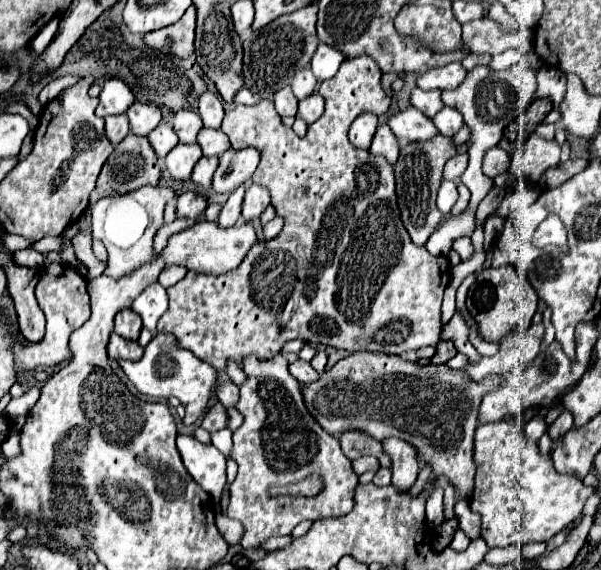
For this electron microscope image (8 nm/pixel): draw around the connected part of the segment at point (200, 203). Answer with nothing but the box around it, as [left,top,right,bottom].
[177,191,207,219]

